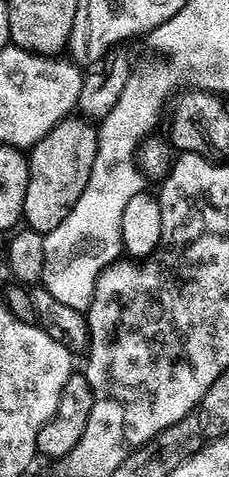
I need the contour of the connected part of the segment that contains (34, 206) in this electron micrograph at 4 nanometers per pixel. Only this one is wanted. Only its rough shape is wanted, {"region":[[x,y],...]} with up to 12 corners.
{"region":[[69,116],[27,151],[23,221],[49,234],[78,204],[97,127]]}

